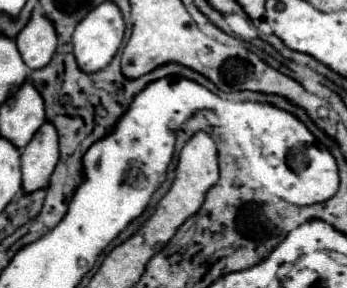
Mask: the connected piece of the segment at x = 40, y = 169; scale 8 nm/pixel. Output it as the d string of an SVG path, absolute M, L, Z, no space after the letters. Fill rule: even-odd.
M45 121L39 133L21 149L21 171L23 171L23 191L31 193L35 189L47 187L49 175L59 161L59 137L57 129Z

